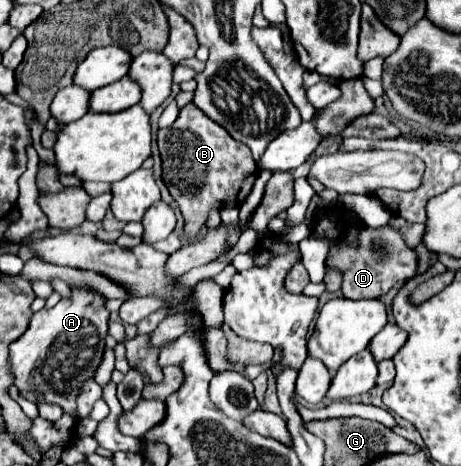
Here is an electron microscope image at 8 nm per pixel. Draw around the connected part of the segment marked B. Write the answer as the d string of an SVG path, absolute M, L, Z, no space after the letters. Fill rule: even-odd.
M187 103L177 121L159 131L157 145L163 159L163 181L185 217L185 239L189 243L197 239L211 209L239 207L253 189L259 169L251 159L251 151L227 135L195 103Z

